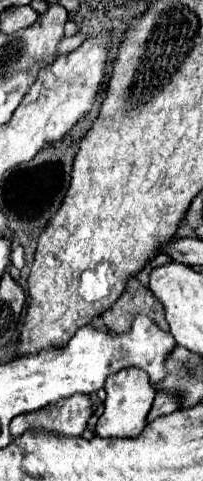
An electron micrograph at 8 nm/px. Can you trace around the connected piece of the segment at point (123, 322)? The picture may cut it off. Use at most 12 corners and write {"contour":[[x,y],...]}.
{"contour":[[137,278],[101,318],[111,332],[131,330],[145,314],[165,332],[169,324],[153,292]]}

